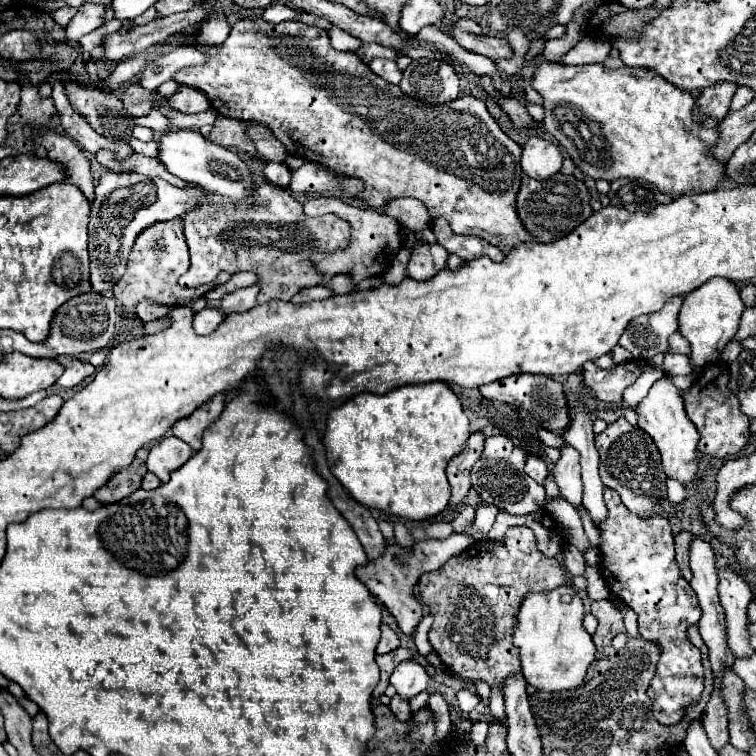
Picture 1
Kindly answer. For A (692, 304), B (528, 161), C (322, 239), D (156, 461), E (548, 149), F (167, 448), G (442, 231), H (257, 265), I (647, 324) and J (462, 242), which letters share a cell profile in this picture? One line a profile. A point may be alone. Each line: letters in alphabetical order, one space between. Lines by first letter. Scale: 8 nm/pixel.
A
B E
C H
D F
G J
I

